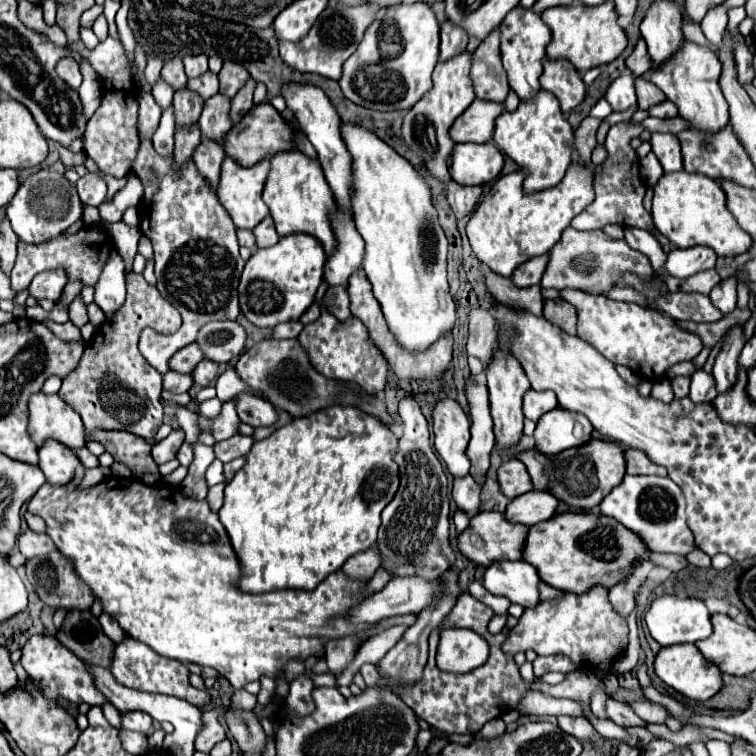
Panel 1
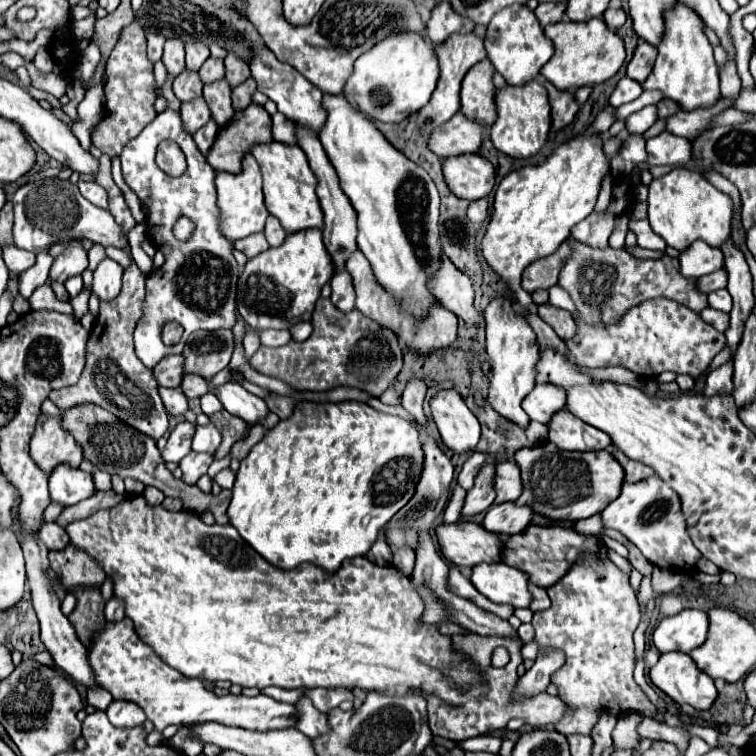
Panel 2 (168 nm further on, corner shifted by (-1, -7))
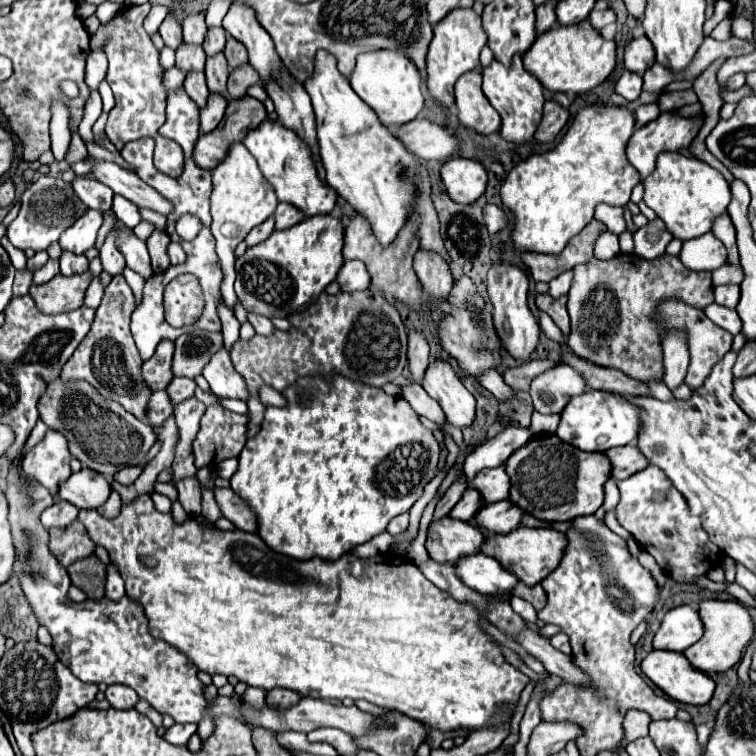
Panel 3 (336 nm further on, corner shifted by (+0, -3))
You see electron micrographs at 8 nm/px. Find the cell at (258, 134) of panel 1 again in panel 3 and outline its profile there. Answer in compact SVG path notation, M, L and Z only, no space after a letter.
M245 96L241 100L231 100L223 122L209 134L201 134L193 152L195 162L201 168L213 170L225 158L233 144L241 142L249 130L255 130L267 118L263 102Z

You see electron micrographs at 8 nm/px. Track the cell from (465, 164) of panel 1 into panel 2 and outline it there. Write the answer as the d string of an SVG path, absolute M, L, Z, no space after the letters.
M462 154L442 162L444 180L464 200L486 198L494 188L494 166L478 154Z

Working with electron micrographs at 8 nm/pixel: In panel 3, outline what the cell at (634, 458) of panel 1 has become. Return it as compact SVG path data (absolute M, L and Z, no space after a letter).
M627 444L627 446L619 446L619 448L613 448L613 450L607 450L605 452L613 464L613 470L611 470L611 476L615 480L625 480L629 476L633 476L635 472L643 470L649 466L647 458L639 452L637 446L633 444Z

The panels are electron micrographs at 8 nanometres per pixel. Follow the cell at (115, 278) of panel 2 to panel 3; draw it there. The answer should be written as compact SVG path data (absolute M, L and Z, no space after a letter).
M113 232L107 234L107 240L105 240L105 244L101 246L101 250L99 250L99 258L101 258L103 270L109 272L111 276L117 276L117 274L123 272L123 268L125 268L125 258L121 258L121 252L113 246Z

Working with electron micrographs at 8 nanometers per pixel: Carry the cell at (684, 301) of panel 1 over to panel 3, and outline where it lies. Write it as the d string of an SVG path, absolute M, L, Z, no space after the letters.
M709 304L709 306L705 308L705 314L707 314L707 318L709 318L711 322L715 322L715 324L721 326L723 330L731 332L733 336L739 334L739 330L741 330L741 320L739 320L739 316L737 316L735 310L723 308L723 306L719 306L719 304Z

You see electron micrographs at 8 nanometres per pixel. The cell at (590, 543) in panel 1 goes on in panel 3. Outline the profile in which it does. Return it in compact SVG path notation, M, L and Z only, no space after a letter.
M519 526L517 530L513 530L509 534L489 536L481 552L495 558L505 570L511 570L511 574L515 574L523 584L535 586L535 584L543 582L557 568L557 564L561 562L561 558L565 554L565 548L567 548L567 536L555 528Z

